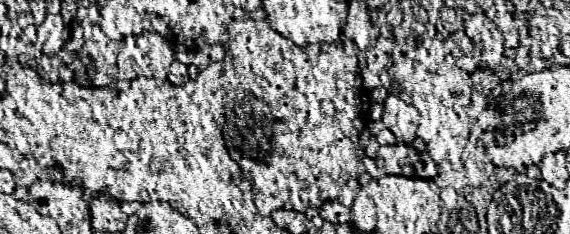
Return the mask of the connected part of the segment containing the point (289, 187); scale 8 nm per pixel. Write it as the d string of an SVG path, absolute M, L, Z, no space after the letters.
M267 18L233 20L227 30L219 82L223 88L225 148L251 182L259 214L269 216L277 208L295 212L319 208L323 202L333 200L349 178L363 172L363 164L355 158L353 144L359 140L361 118L371 106L371 98L367 98L367 90L359 76L357 48L347 36L337 44L297 46L281 36Z

